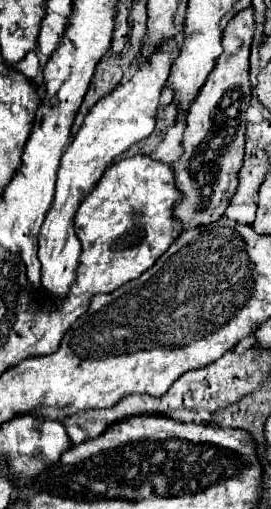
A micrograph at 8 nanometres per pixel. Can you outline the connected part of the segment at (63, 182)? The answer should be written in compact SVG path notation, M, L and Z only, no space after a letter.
M167 40L159 46L159 50L155 50L153 56L149 56L147 62L139 64L139 70L135 72L135 76L123 84L117 86L109 96L105 96L103 100L99 100L99 104L95 104L95 108L87 114L81 130L77 132L75 140L71 142L71 146L65 150L63 158L61 158L61 166L57 172L57 192L55 192L55 200L53 206L41 226L39 232L39 262L41 262L41 286L47 290L49 296L53 298L63 298L69 292L69 286L75 280L75 268L79 266L79 254L81 254L81 244L75 236L75 228L73 228L73 216L77 212L79 202L95 188L95 184L99 182L99 178L103 176L103 172L107 170L107 166L113 162L113 158L117 154L123 154L131 144L139 142L141 138L147 138L153 128L155 128L155 112L157 112L157 104L159 104L159 96L161 96L161 88L165 86L167 78L169 78L169 68L173 64L173 58L179 52L179 44L177 40Z

